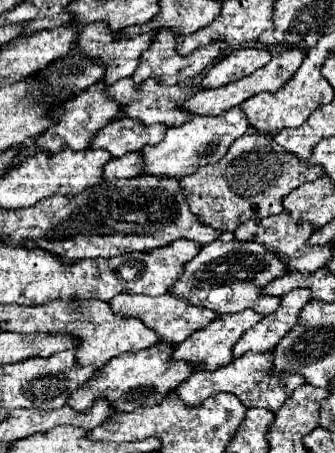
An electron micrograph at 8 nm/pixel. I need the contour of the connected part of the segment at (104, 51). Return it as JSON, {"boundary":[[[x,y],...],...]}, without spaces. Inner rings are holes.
{"boundary":[[[86,24],[78,36],[78,50],[88,58],[106,64],[104,80],[114,84],[116,80],[134,74],[142,52],[150,48],[156,34],[158,32],[146,32],[124,38],[120,32],[106,32],[106,24]]]}

